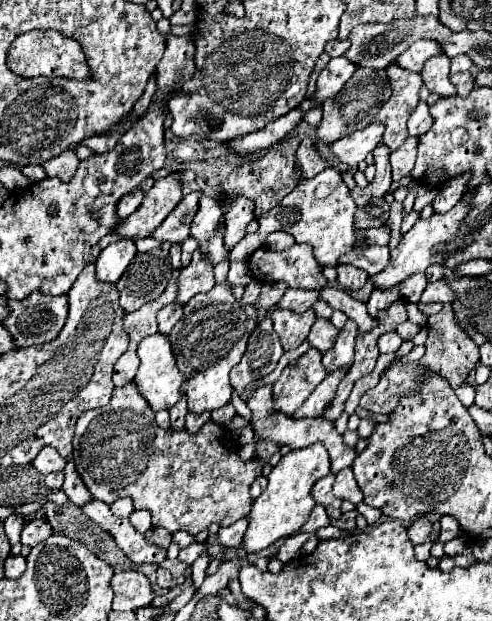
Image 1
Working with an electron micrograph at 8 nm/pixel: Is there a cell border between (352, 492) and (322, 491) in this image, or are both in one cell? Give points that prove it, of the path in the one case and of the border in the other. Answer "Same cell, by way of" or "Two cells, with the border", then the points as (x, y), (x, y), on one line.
Two cells, with the border (335, 476), (335, 483), (333, 484), (333, 494), (334, 497), (343, 500)

